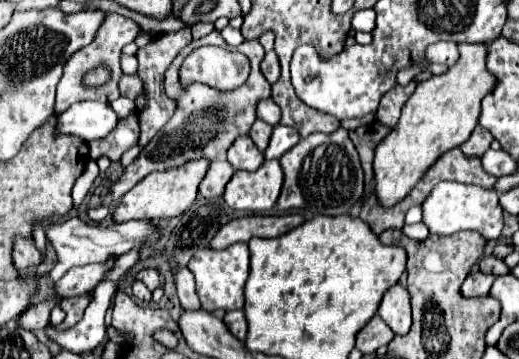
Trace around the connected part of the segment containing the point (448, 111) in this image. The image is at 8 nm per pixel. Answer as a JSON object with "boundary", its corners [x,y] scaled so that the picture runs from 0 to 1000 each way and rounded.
{"boundary":[[[882,123],[882,139],[886,162],[863,201],[813,223],[802,240],[775,301],[763,357],[724,407],[721,546],[740,579],[755,579],[778,557],[855,423],[902,390],[921,340],[925,279],[948,256],[952,228],[944,201],[936,201],[936,123]]]}

